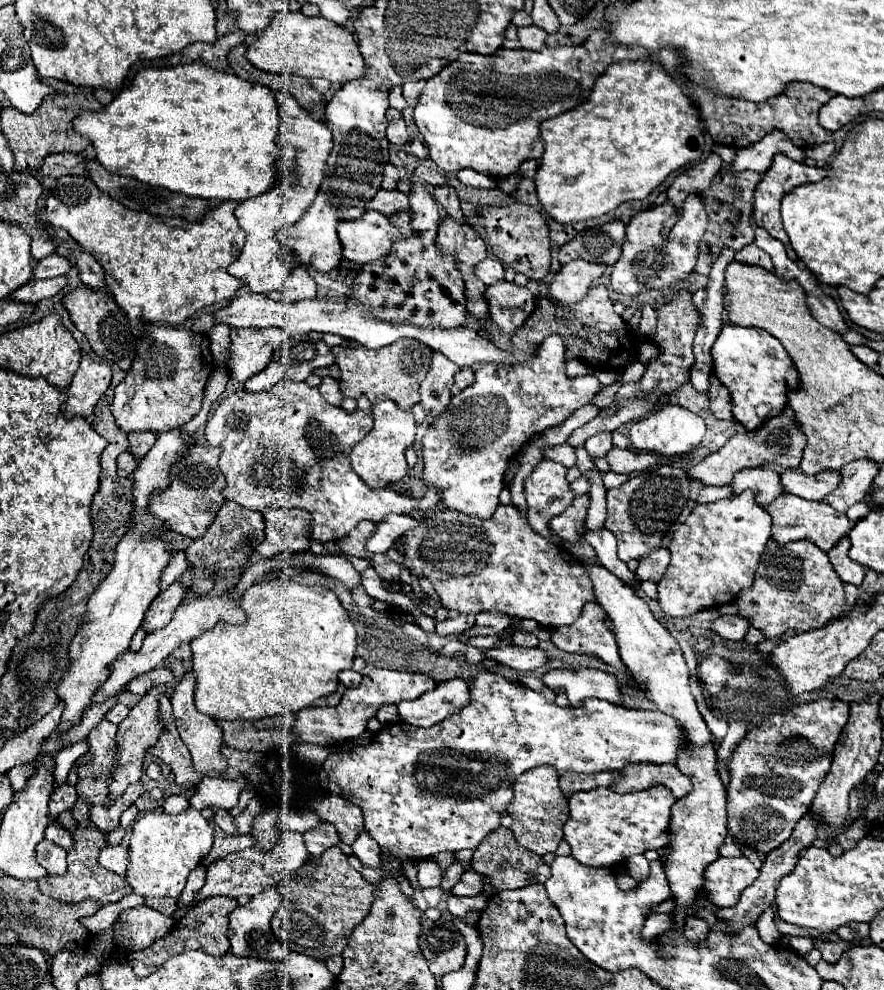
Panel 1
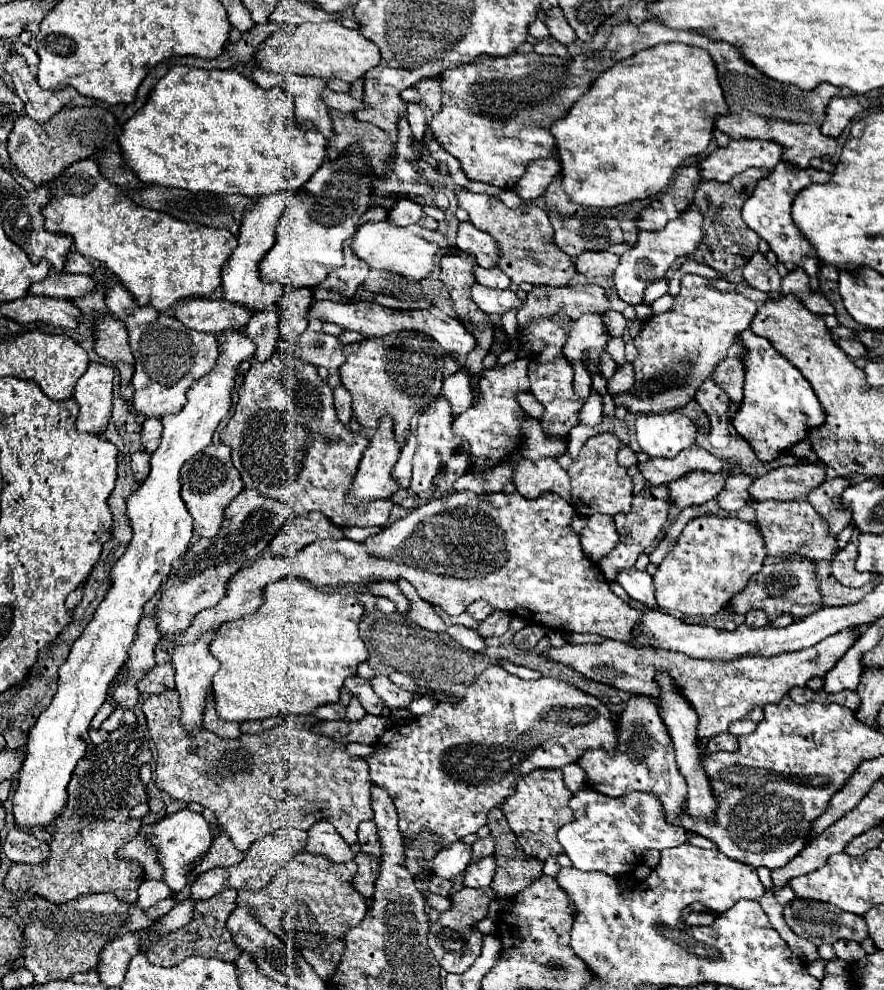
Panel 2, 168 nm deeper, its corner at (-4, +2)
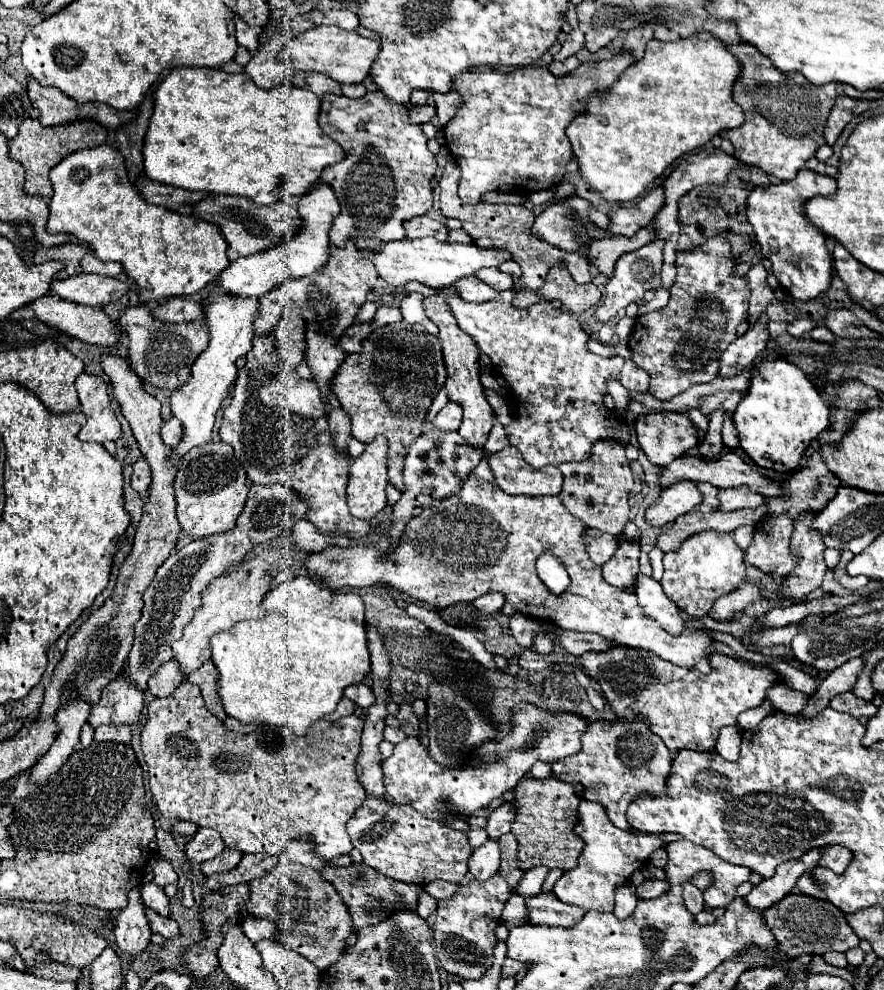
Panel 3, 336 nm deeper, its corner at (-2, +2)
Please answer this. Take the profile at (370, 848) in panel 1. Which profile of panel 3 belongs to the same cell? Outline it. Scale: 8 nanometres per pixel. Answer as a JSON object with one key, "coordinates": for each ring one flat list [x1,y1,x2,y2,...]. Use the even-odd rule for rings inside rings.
{"coordinates":[[369,793,365,795,361,809,357,809,347,821,347,833,353,847,363,855,363,863,405,883,425,885,435,879,461,883,467,875,467,859,473,853,467,833,423,817,423,813,411,805,395,805,391,799,371,797]]}

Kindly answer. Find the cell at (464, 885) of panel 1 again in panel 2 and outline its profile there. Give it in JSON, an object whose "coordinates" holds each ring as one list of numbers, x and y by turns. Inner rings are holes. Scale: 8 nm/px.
{"coordinates":[[485,857,485,859,477,861,477,863,471,863,465,869,463,885,465,887,475,887,475,889,489,887,493,875,495,875,495,859,493,857]]}

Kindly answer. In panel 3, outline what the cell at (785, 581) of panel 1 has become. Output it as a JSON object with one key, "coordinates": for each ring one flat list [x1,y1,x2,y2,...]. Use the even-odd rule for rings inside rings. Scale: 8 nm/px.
{"coordinates":[[745,583,743,587,739,587,737,591,719,597,713,607,709,609,709,617,715,621,731,621,735,617,735,613,743,611,747,605,755,603,761,597,761,591,757,585,753,583]]}

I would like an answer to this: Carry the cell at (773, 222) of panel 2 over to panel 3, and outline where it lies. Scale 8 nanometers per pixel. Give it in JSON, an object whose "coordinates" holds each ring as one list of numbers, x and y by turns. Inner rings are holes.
{"coordinates":[[801,169,793,181,779,185,757,187,747,201,747,217,755,229,761,253,771,261,773,275,781,287,801,301,815,299,819,293,829,289,833,275,833,259,825,243,825,235,805,215,805,203,813,197,831,197,837,193,837,183,829,175,821,175,811,169]]}

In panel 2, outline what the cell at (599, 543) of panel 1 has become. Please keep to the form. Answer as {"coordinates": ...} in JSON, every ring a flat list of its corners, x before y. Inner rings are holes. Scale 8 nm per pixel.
{"coordinates":[[621,569,621,573,617,573,617,579,615,579,631,599,655,609,657,603,655,603,655,597,653,597,653,579,647,571,637,571,637,569]]}

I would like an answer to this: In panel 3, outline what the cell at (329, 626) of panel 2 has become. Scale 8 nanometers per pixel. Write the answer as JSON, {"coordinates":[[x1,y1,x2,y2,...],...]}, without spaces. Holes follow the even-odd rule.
{"coordinates":[[295,577,275,585,265,601,269,615,259,621,239,621,229,631,211,639,213,663,219,671,219,697,227,715,241,723,267,723,307,735,315,721,333,713,345,687,361,683,369,673,369,649,365,637,365,607,357,593,343,593,317,583,313,577]]}

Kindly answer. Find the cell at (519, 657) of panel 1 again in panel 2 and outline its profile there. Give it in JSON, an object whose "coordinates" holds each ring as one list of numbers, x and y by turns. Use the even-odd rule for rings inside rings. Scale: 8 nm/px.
{"coordinates":[[845,629,835,633,833,637,823,639,815,647,801,649,797,653,779,653,777,657,745,655,733,661,701,661,685,657,683,653,673,653,655,647,633,647,621,641,603,641,587,645,565,643,563,647,549,647,549,651,539,653,537,657,549,663,563,663,593,681,613,685,631,695,643,693,651,697,659,695,653,675,657,669,665,669,679,685,681,693,689,697,689,703,699,715,697,735,701,739,709,739,713,735,725,733,733,721,747,717,753,707,779,703,789,693,789,689,807,687,807,681,815,677,825,677,825,673,851,649,857,637,859,629]]}

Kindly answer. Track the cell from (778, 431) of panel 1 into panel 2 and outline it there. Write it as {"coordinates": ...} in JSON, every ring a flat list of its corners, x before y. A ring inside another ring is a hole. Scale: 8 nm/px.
{"coordinates":[[687,473,685,477,669,483,671,501,679,507,689,507,715,499,717,493,721,493,725,477,729,477,729,473]]}

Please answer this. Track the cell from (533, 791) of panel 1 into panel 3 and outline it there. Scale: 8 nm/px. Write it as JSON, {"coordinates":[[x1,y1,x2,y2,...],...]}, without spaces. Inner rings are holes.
{"coordinates":[[523,777,515,787,517,817,511,833,519,839,519,869,529,871,535,867,571,871,577,865,579,853,583,853,583,841,575,833,579,795,571,785,555,779]]}

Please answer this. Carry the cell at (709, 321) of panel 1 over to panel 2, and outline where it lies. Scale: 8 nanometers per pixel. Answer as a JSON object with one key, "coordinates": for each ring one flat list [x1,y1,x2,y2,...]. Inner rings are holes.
{"coordinates":[[709,377,701,389,695,395,695,401,701,405,701,409,711,419,711,445,717,449,723,449,729,445,729,431,727,431,727,409,729,409,729,397,723,389,719,389,713,379]]}

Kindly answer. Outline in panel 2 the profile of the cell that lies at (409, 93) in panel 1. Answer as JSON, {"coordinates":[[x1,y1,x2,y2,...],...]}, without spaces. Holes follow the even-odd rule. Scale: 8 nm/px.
{"coordinates":[[431,77,431,79,421,79,417,83,417,91,421,93,421,103,431,109,431,111,439,111,441,109,441,93,439,93,439,77]]}

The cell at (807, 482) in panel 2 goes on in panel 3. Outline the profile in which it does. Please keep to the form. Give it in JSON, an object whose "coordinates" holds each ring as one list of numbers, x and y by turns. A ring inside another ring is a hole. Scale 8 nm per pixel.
{"coordinates":[[735,487,735,489,721,489,719,491,719,511,737,511,745,507,759,507,765,505,765,497,751,493,747,487]]}

